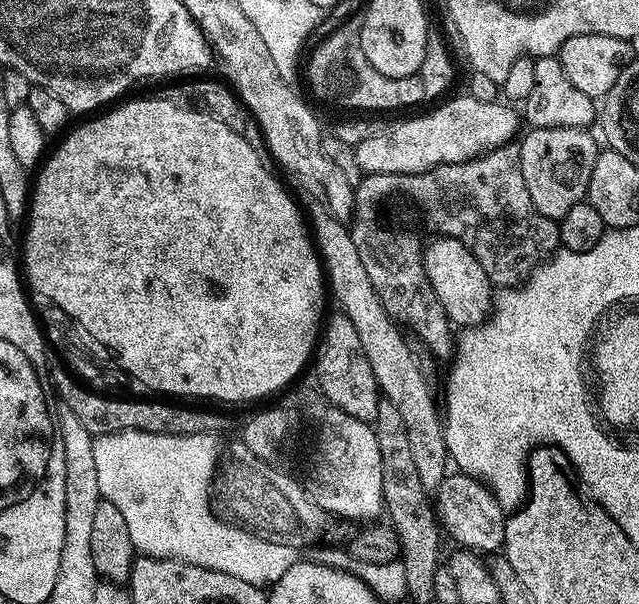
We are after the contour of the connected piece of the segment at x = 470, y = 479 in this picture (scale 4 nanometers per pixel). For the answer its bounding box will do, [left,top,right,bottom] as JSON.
[435,473,507,552]

